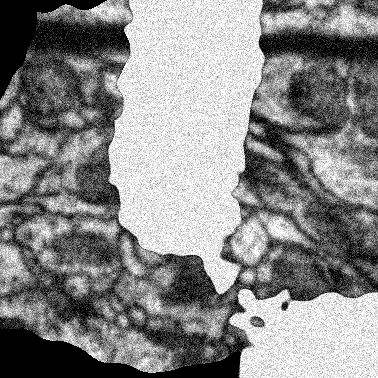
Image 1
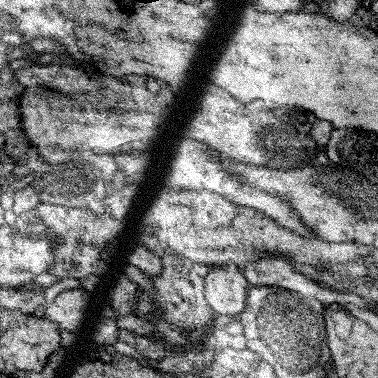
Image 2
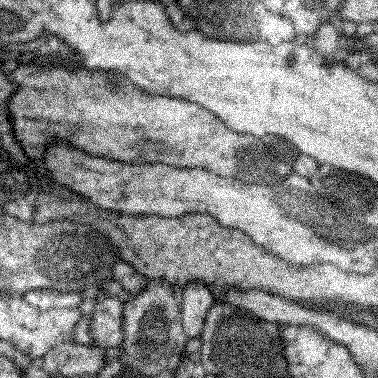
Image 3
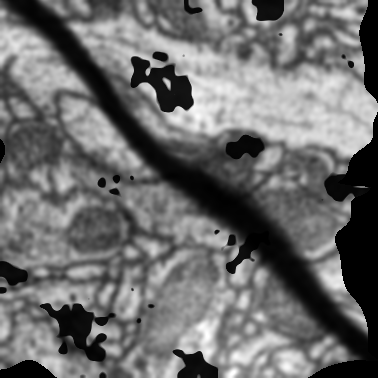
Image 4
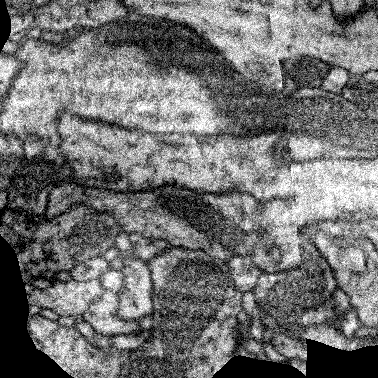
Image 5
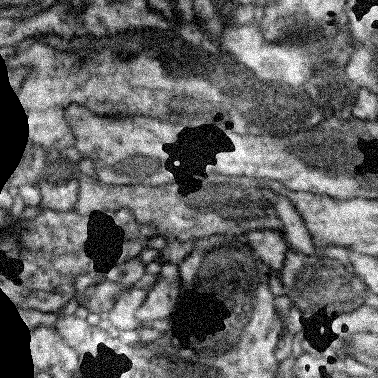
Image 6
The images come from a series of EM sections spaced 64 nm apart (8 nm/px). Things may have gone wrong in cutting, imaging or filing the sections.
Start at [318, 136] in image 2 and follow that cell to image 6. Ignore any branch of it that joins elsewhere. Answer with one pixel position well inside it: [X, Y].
[368, 104]

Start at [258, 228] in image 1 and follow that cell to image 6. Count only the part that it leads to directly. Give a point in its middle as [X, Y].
[269, 244]

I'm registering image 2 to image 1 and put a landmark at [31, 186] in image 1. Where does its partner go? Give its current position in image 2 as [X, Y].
[59, 263]

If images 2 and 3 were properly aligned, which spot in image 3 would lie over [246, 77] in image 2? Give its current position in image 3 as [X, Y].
[249, 109]

